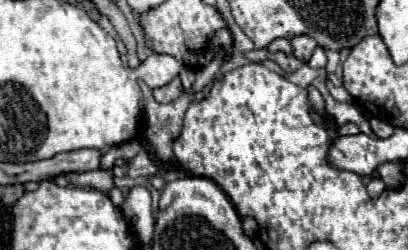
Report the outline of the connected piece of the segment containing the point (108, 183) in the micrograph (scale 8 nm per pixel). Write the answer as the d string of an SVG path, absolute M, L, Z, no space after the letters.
M102 169L86 171L86 173L58 175L54 179L54 183L60 187L92 187L92 189L98 189L102 193L110 193L110 189L114 187L112 175L108 171L102 171Z

